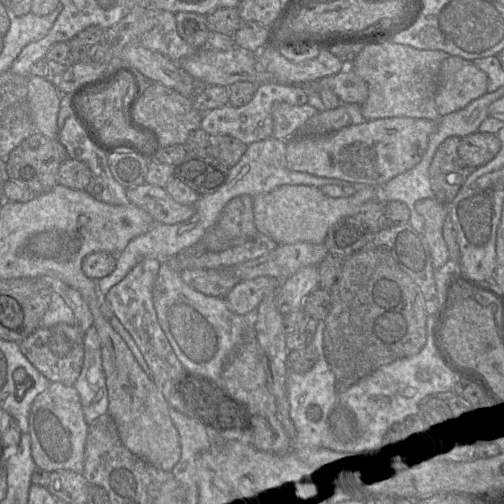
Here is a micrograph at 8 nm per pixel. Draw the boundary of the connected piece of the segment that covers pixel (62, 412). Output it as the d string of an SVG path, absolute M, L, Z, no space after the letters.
M51 382L50 386L35 398L30 410L31 454L36 466L48 472L72 470L83 473L88 426L75 387Z

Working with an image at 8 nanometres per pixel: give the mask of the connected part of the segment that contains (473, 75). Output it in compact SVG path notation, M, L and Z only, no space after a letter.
M449 55L439 70L435 104L440 117L459 111L487 93L488 77L473 61Z

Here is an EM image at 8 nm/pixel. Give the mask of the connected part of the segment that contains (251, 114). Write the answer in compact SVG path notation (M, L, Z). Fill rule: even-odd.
M266 82L259 84L252 100L244 106L234 107L227 104L223 107L202 113L201 127L210 135L228 135L249 145L253 142L267 139L273 134L273 105L286 102L290 105L300 106L308 101L308 89L302 85L281 84Z

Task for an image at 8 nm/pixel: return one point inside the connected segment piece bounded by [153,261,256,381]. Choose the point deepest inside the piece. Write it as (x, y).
(203, 331)

